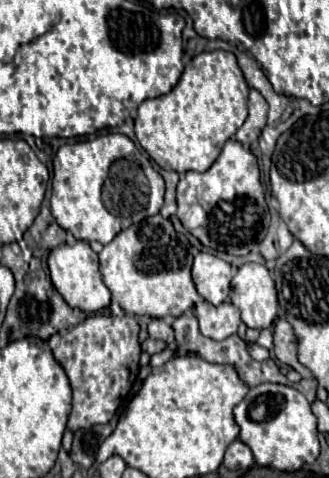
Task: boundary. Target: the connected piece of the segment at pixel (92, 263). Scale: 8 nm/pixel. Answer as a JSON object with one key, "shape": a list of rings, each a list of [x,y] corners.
{"shape":[[[76,241],[74,245],[58,245],[48,255],[48,269],[50,279],[56,287],[56,291],[64,297],[64,301],[74,309],[82,309],[86,313],[94,313],[100,309],[106,309],[110,305],[110,291],[102,281],[100,269],[98,269],[98,255],[90,249],[86,241]]]}

